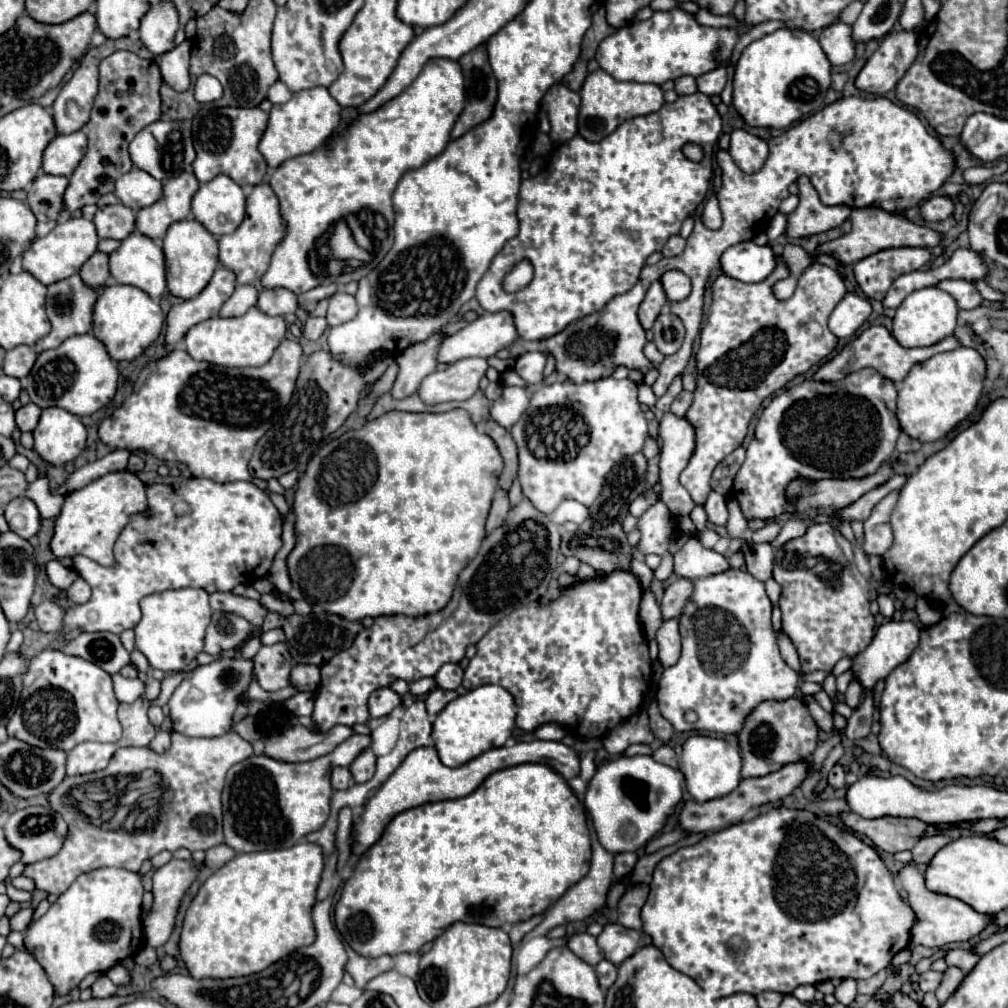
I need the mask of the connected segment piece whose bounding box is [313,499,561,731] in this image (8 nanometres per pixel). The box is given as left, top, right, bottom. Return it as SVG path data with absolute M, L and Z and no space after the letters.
M521 499L521 501L509 511L507 519L505 519L495 531L491 531L491 533L483 539L483 545L481 545L477 557L475 557L475 559L461 571L459 581L457 581L457 585L455 585L453 599L447 603L445 609L441 609L441 611L437 611L437 613L431 613L431 615L423 615L423 617L401 617L401 615L393 615L393 617L375 617L373 625L371 625L369 629L363 629L363 631L357 633L357 637L355 637L355 641L353 641L353 645L351 645L349 649L345 649L345 651L341 651L341 653L333 655L327 663L321 665L321 685L319 685L317 695L315 695L315 711L313 711L313 719L317 721L317 725L321 727L321 731L329 731L329 729L335 727L335 725L355 725L355 723L365 723L365 721L369 719L369 711L367 711L367 699L369 699L369 695L371 695L375 689L379 689L379 687L389 687L395 679L405 679L407 683L411 683L413 679L433 677L433 675L439 671L439 667L441 667L443 663L459 663L459 661L463 659L463 655L465 655L467 645L477 645L479 639L481 639L481 637L483 637L495 623L499 623L499 621L501 621L503 617L507 617L511 611L515 611L515 609L519 609L519 607L525 607L527 603L533 603L533 601L537 601L537 599L541 597L541 591L549 585L551 575L553 575L551 565L557 565L559 545L561 545L561 531L559 531L559 525L553 523L549 515L537 511L529 499Z

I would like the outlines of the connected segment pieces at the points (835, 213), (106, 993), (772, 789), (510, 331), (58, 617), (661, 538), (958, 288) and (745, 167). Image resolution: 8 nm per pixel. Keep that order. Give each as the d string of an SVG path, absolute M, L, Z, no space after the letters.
M799 179L799 205L793 213L787 215L787 235L801 239L807 235L823 233L833 227L841 227L849 215L849 207L827 207L819 201L815 187L811 187L809 179Z
M101 975L91 989L93 989L93 997L113 997L117 993L117 985L107 975Z
M807 759L795 761L795 763L787 763L783 769L765 775L765 777L757 777L757 779L743 779L739 783L739 787L735 791L731 791L731 795L725 795L723 799L711 799L707 803L697 803L697 801L687 801L681 809L681 827L687 833L701 833L701 831L719 831L723 827L729 827L733 823L739 823L741 817L751 811L751 809L759 809L761 805L767 803L775 803L781 801L783 797L787 797L793 789L797 789L809 775L811 763Z
M509 311L483 313L481 317L475 319L475 323L469 323L467 327L463 327L463 331L459 331L451 339L447 339L447 343L439 345L437 361L439 363L455 363L455 361L465 359L465 357L483 357L483 359L487 359L487 357L497 355L501 349L507 349L517 337L519 335L515 331L513 315Z
M45 599L45 601L35 605L35 617L37 617L37 623L39 623L41 631L53 633L53 631L59 631L59 627L61 627L63 609L55 601Z
M655 503L649 507L641 517L637 527L641 529L641 541L639 549L649 555L655 553L661 557L661 565L655 569L655 577L665 581L673 573L673 555L669 553L669 543L675 533L675 521L671 511L667 509L665 503Z
M947 279L947 283L939 283L937 287L947 291L949 295L953 295L961 309L975 309L975 307L981 307L981 303L983 303L983 297L979 295L979 291L973 283Z
M735 129L731 133L729 153L731 153L731 157L735 159L735 163L741 171L755 173L767 161L769 149L767 149L767 143L761 137L751 135L745 129Z

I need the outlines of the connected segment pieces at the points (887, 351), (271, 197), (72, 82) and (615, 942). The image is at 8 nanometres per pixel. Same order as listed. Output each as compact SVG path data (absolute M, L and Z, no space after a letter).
M873 325L873 327L865 329L857 339L853 339L849 345L845 345L845 349L835 359L831 359L829 363L825 363L815 373L815 379L817 381L839 381L839 379L845 379L851 371L859 371L863 367L875 367L879 373L887 375L891 381L901 381L901 379L905 379L905 375L911 371L913 365L917 365L921 361L927 361L935 353L951 351L951 349L957 349L957 347L959 347L957 337L949 335L945 339L941 339L939 343L935 343L935 345L919 347L919 349L907 349L907 347L901 347L897 343L897 339L893 337L893 333L887 331L883 325Z
M259 183L247 195L247 213L243 223L231 235L223 235L219 239L219 261L221 265L231 267L235 271L239 285L255 283L261 279L263 271L267 271L271 255L283 237L285 237L285 221L281 217L279 199L269 183Z
M121 37L117 41L109 39L107 43L99 45L99 47L93 47L87 51L87 55L81 59L81 65L79 69L73 73L73 77L61 87L55 103L53 103L53 119L55 119L55 125L57 125L57 131L59 133L73 133L73 131L79 131L91 117L91 107L93 107L93 99L97 95L97 69L99 69L99 63L101 59L109 57L111 53L115 51L121 51L121 49L127 49L131 53L137 53L139 57L143 59L153 59L153 55L147 51L147 47L139 41L139 39L131 39L131 37Z
M607 923L603 933L597 937L597 943L603 949L607 961L621 965L639 949L639 939L641 935L637 931L631 931L619 923Z

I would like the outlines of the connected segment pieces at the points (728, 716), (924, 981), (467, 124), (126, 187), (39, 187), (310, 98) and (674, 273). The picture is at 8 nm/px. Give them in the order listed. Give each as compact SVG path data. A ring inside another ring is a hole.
M727 569L727 571L719 573L719 575L701 577L701 579L695 579L691 583L693 583L693 593L691 593L691 597L689 597L689 601L687 601L687 605L683 609L683 615L679 619L679 631L681 631L681 639L683 639L683 653L681 653L679 661L673 667L667 667L663 671L663 675L661 675L661 681L659 681L659 687L657 687L657 695L655 695L657 707L659 707L661 715L673 725L673 729L677 733L685 733L685 731L713 731L713 733L723 733L723 735L735 735L735 733L739 733L743 729L743 723L745 723L747 715L759 703L763 703L763 701L785 701L785 699L791 699L795 695L797 687L799 687L799 675L779 655L779 647L777 647L777 641L775 641L775 631L771 627L771 609L773 609L773 605L771 605L767 593L765 593L765 585L761 581L757 581L751 573L747 573L743 569ZM689 709L693 709L699 715L697 723L687 723L685 721L683 715Z
M929 969L929 971L925 971L925 973L919 977L919 989L921 989L923 993L935 991L935 989L941 985L941 979L943 979L943 973Z
M475 49L459 59L465 75L465 95L467 103L463 115L457 119L451 139L459 139L469 129L481 125L493 115L497 101L497 81L487 61L487 51Z
M131 169L115 183L115 195L133 211L153 205L161 197L161 183L141 169Z
M39 175L29 189L27 203L35 213L37 221L59 221L65 211L63 193L69 185L69 177Z
M313 87L305 91L293 93L291 101L283 105L273 105L269 113L267 131L261 137L259 151L263 153L269 167L279 167L279 163L295 157L305 155L307 151L319 149L339 127L343 107L329 95L327 87Z
M677 269L665 271L661 277L661 283L669 301L683 301L691 293L691 281L683 271L677 271Z

